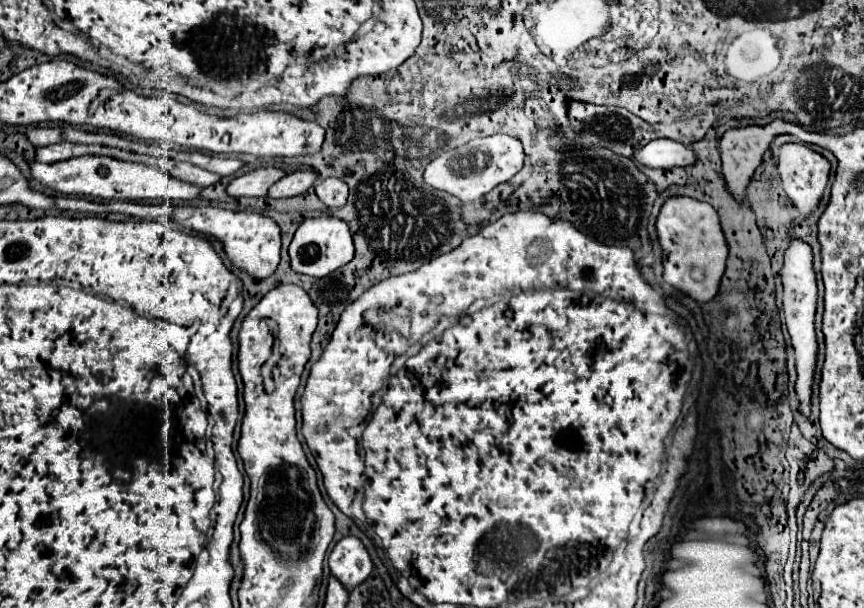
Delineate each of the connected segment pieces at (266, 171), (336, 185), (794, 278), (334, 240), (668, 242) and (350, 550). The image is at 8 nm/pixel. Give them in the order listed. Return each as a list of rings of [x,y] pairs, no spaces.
[[[265,166],[265,168],[255,168],[235,180],[227,186],[227,192],[235,198],[239,196],[267,196],[267,190],[285,176],[287,172],[275,166]]]
[[[339,178],[319,180],[315,184],[315,192],[329,208],[341,208],[347,202],[347,184]]]
[[[793,240],[789,244],[789,250],[785,252],[785,264],[781,270],[783,280],[783,312],[785,312],[785,324],[791,334],[791,342],[797,354],[797,396],[801,400],[799,412],[803,416],[809,416],[811,406],[811,382],[813,382],[813,370],[815,370],[815,354],[817,354],[817,338],[815,338],[815,304],[817,304],[817,284],[815,284],[815,272],[811,266],[811,246],[807,246],[803,240]]]
[[[319,216],[319,218],[307,218],[297,228],[291,244],[289,244],[289,256],[291,256],[291,268],[299,274],[323,278],[337,268],[349,264],[353,260],[355,248],[353,238],[349,232],[347,222],[335,218],[335,216]]]
[[[687,196],[669,198],[657,218],[657,232],[661,248],[665,252],[663,278],[667,284],[687,292],[699,302],[709,302],[719,292],[721,278],[725,274],[725,262],[729,246],[719,224],[719,216],[713,206]]]
[[[345,536],[333,548],[329,556],[329,568],[331,568],[331,574],[343,584],[343,588],[351,592],[369,578],[373,564],[369,560],[365,546],[357,538]]]

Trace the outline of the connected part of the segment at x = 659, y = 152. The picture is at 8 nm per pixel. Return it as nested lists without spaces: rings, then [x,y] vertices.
[[[653,140],[641,150],[635,150],[635,160],[651,168],[673,168],[673,166],[695,166],[697,156],[691,146],[675,140]]]

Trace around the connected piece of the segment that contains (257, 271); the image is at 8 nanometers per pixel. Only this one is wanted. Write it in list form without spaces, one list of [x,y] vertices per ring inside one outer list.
[[[179,206],[177,222],[181,226],[189,226],[197,232],[207,232],[219,238],[225,244],[231,262],[243,268],[245,272],[249,272],[257,280],[271,276],[279,264],[279,250],[281,250],[279,226],[269,216],[261,216],[257,212],[233,212],[233,210],[213,208],[213,206],[199,206],[199,208]]]

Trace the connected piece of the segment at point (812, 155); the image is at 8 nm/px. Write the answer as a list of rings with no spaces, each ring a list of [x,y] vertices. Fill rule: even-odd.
[[[785,144],[779,152],[779,174],[787,196],[801,212],[811,212],[827,186],[829,162],[805,144]]]

